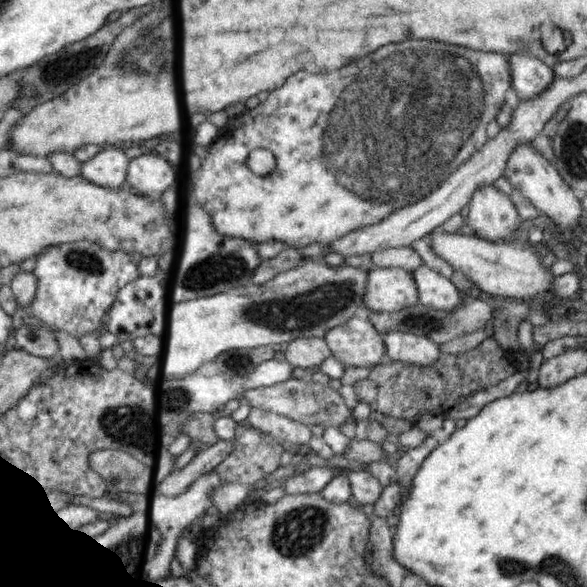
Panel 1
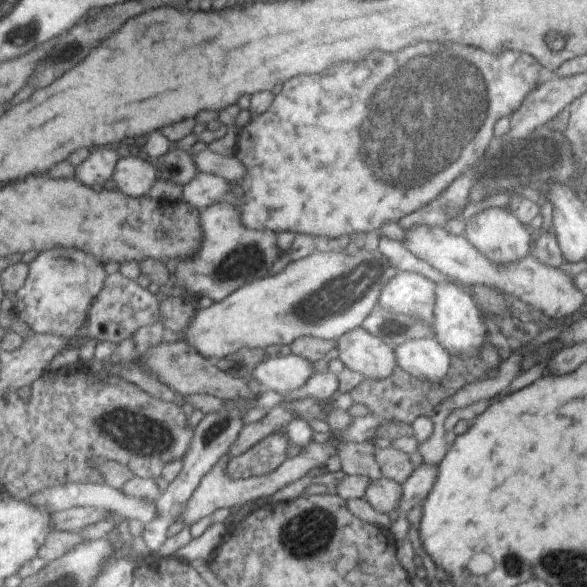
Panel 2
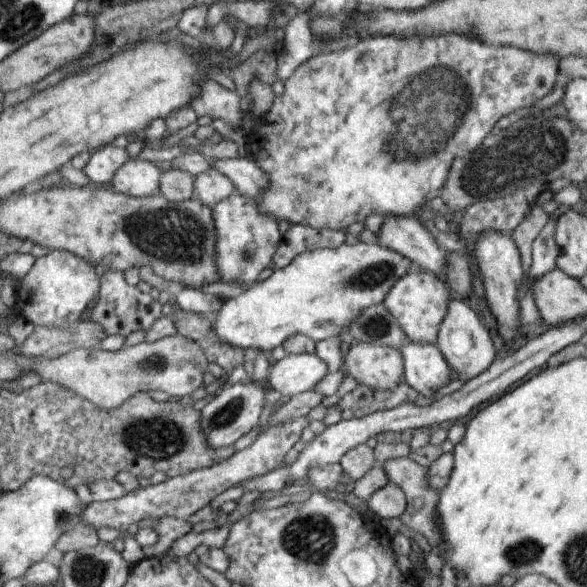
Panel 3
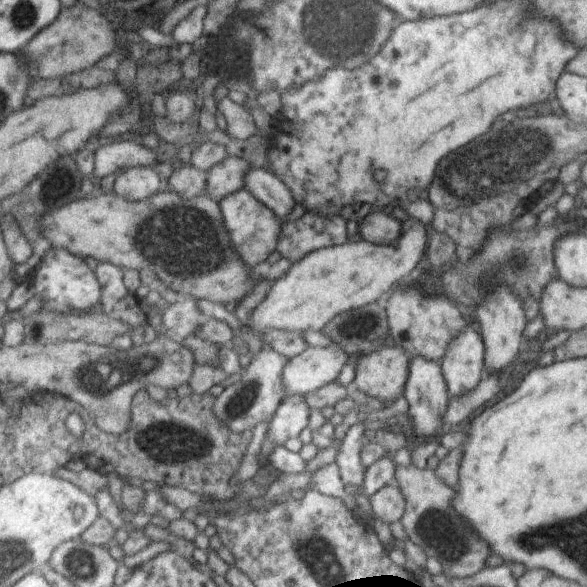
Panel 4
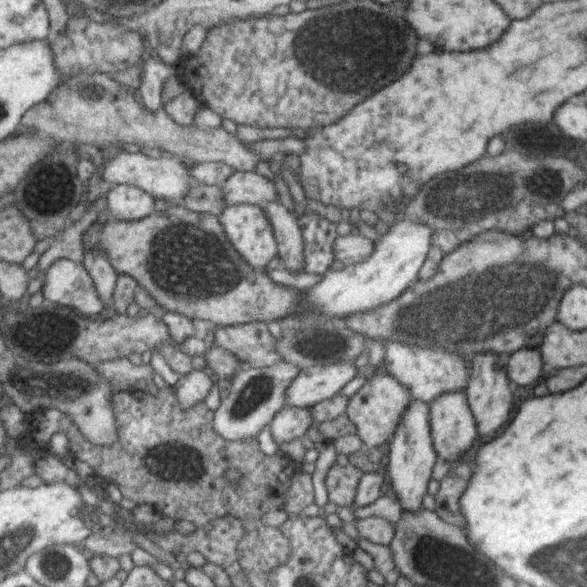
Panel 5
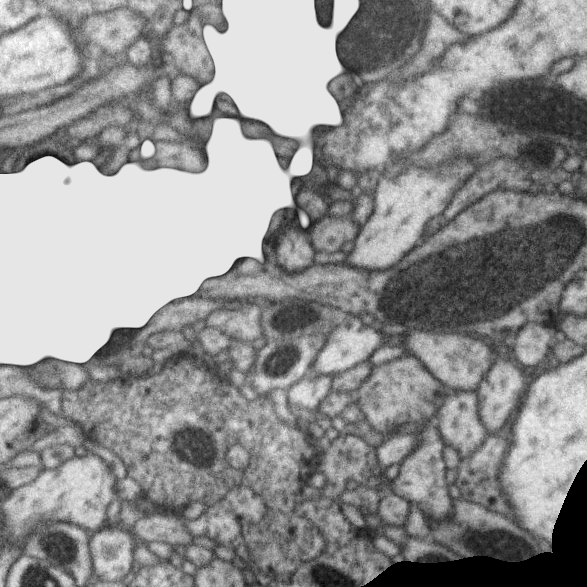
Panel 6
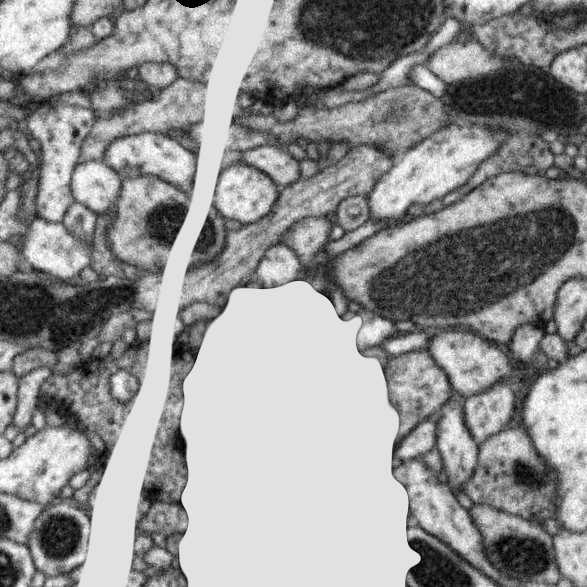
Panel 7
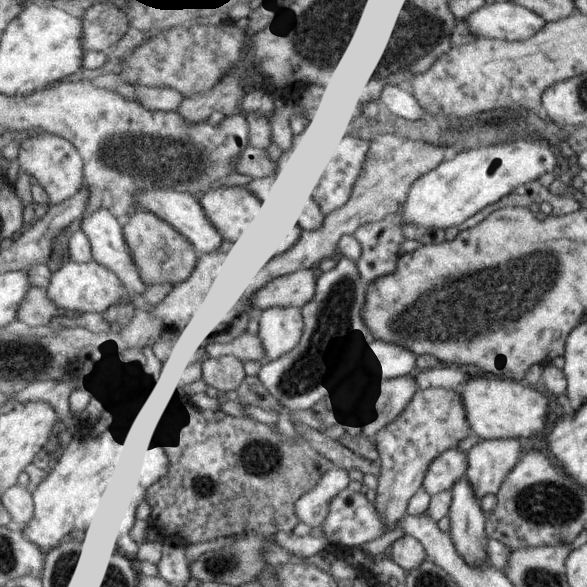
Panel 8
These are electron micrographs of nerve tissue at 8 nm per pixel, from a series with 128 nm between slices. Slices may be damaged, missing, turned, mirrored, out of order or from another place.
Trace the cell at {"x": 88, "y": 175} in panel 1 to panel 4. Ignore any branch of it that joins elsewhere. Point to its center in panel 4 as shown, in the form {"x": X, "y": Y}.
{"x": 117, "y": 157}

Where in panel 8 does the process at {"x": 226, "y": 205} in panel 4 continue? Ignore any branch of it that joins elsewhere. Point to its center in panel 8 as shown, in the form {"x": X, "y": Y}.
{"x": 235, "y": 212}

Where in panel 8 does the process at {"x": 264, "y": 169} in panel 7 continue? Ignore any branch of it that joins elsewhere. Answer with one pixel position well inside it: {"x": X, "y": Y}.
{"x": 309, "y": 217}

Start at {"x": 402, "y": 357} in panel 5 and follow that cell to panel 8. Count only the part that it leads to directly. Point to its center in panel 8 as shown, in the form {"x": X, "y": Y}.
{"x": 498, "y": 408}

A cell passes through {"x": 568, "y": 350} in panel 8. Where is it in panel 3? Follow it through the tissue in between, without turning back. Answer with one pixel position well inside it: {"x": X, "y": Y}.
{"x": 580, "y": 244}

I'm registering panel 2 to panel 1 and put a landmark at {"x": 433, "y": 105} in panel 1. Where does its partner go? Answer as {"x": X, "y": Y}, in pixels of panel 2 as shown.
{"x": 445, "y": 106}

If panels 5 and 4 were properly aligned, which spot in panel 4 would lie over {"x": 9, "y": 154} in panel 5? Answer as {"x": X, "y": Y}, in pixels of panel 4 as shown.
{"x": 9, "y": 144}

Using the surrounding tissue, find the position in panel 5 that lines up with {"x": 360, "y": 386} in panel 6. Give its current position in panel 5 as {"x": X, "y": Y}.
{"x": 350, "y": 409}

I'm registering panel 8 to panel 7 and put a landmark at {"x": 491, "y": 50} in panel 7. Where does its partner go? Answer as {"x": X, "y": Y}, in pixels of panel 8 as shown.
{"x": 485, "y": 81}

